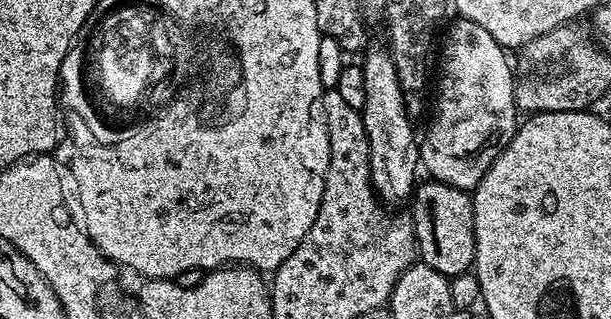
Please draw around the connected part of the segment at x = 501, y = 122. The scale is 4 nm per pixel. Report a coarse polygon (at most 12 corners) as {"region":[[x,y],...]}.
{"region":[[453,18],[420,162],[473,192],[518,126],[509,52]]}

